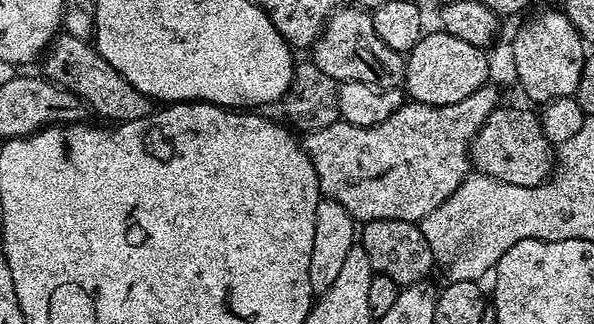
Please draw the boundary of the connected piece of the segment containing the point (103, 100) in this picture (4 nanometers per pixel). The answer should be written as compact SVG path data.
M68 35L56 36L45 53L47 70L45 76L48 81L54 81L63 89L77 93L83 104L92 114L100 113L108 117L108 122L122 123L147 117L153 112L152 98L146 97L133 83L125 80L105 58L99 54L94 44L73 38Z

